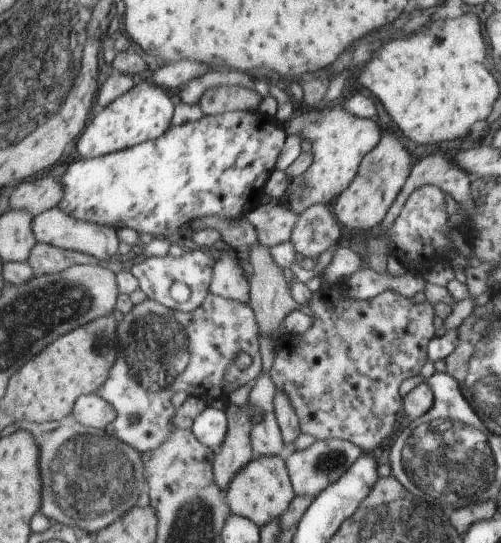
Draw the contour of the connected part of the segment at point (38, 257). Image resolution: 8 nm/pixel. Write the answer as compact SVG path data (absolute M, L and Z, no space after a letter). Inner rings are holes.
M39 242L33 250L31 260L36 274L58 274L76 265L98 262L95 256L85 252L66 250L48 243Z

